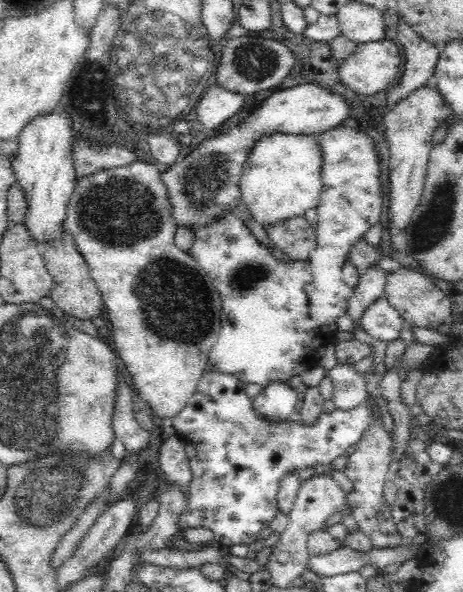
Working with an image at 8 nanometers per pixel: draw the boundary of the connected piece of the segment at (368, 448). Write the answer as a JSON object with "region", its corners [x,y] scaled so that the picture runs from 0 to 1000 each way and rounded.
{"region":[[[823,711],[814,718],[801,718],[784,738],[769,748],[769,760],[752,769],[752,777],[741,794],[758,813],[762,826],[747,834],[747,850],[758,858],[758,867],[778,897],[784,897],[806,924],[864,922],[873,904],[855,892],[853,880],[844,870],[847,851],[840,851],[827,838],[827,819],[836,807],[836,796],[844,785],[844,747],[842,730],[827,723]]]}

